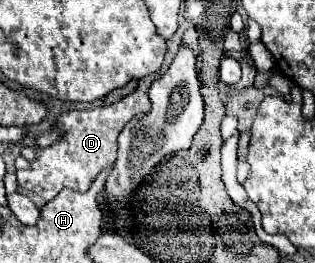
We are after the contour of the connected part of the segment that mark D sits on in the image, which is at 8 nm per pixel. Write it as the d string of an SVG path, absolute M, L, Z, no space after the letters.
M133 91L131 95L123 97L121 101L101 107L101 109L91 109L91 111L69 111L63 113L57 121L55 127L65 129L65 137L49 147L39 149L39 159L31 163L31 169L27 171L17 171L17 181L19 187L39 193L43 199L53 199L61 189L69 187L73 191L85 193L89 191L91 183L97 179L97 175L111 167L117 159L117 137L121 129L137 115L150 111L151 102L147 93L143 91Z

